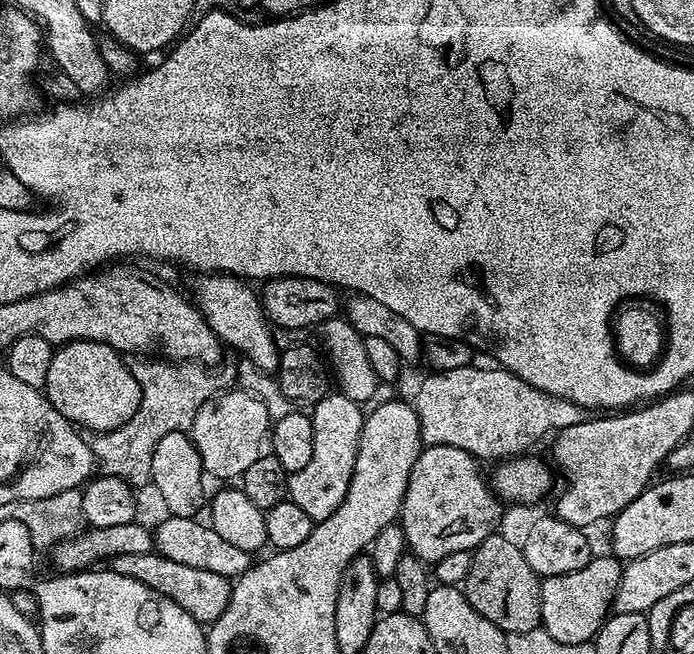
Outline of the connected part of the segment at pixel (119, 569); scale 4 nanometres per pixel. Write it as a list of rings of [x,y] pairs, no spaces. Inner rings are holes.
[[[155,550],[146,554],[118,554],[110,561],[110,568],[126,578],[134,578],[134,582],[142,582],[142,586],[150,586],[150,590],[170,598],[170,602],[178,602],[178,606],[182,606],[182,610],[186,610],[186,614],[190,614],[190,618],[197,620],[201,626],[211,626],[215,620],[222,618],[222,610],[230,606],[233,581],[229,577],[210,570],[198,570],[195,566],[182,566],[182,562],[174,562],[174,558],[161,556]]]

